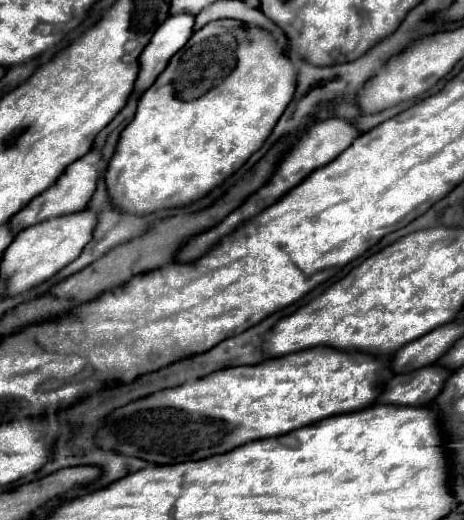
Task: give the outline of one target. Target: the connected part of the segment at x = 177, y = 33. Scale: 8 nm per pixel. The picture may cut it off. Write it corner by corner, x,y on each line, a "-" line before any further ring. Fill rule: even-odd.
175,14
157,28
157,32
153,34
153,38
139,56
139,74
135,80
133,96
143,94
165,70
171,56
177,54
187,44
193,32
191,30
193,22
195,18
189,14

